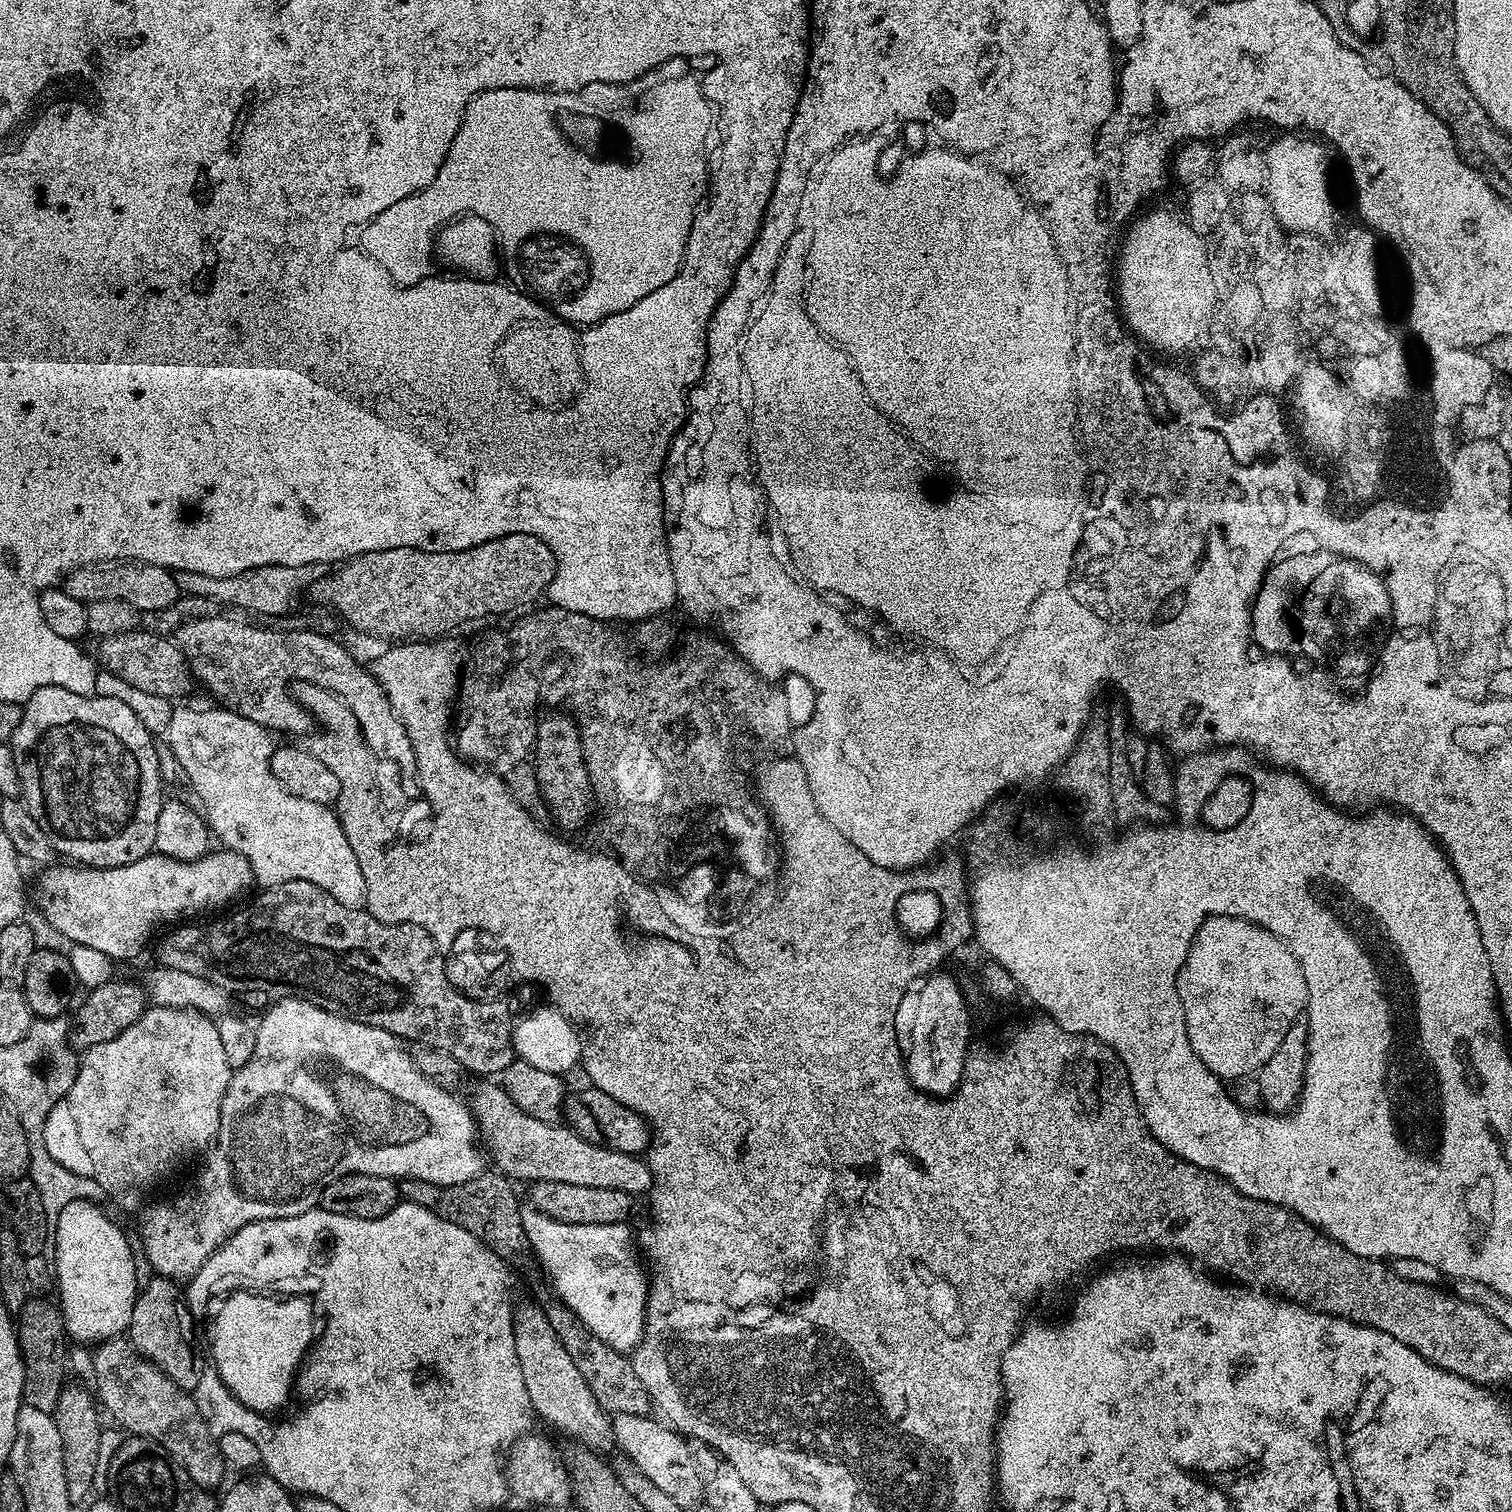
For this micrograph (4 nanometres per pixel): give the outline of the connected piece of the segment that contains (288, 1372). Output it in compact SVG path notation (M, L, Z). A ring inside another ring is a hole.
M244 1290L248 1292L234 1292L222 1304L218 1310L218 1314L214 1320L212 1328L212 1356L214 1358L214 1370L222 1378L223 1384L230 1390L232 1396L238 1398L240 1402L247 1406L248 1409L253 1409L261 1414L273 1414L279 1408L284 1408L288 1404L288 1395L291 1397L294 1392L296 1383L296 1374L300 1371L305 1356L308 1355L314 1341L314 1326L312 1325L312 1301L307 1295L305 1296L284 1296L279 1300L276 1296L260 1296L254 1294L252 1290Z

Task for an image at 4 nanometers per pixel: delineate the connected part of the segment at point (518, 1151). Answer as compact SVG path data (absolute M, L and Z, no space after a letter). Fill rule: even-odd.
M488 1078L481 1079L479 1083L480 1085L472 1092L472 1100L470 1099L472 1117L476 1119L476 1127L491 1163L492 1160L496 1163L493 1164L495 1171L507 1176L509 1180L513 1182L519 1182L519 1180L570 1182L570 1186L594 1186L602 1190L622 1190L629 1194L647 1193L651 1189L652 1172L639 1155L622 1154L618 1150L610 1150L606 1146L586 1142L586 1138L582 1138L567 1126L538 1122L538 1118L526 1114L526 1110L514 1106L514 1098L510 1098L499 1083Z

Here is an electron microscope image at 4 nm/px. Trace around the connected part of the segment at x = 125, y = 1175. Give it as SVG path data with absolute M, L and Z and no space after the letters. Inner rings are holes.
M148 1006L144 1013L134 1022L134 1026L126 1026L122 1034L118 1034L110 1042L102 1042L93 1048L83 1049L79 1057L80 1069L70 1086L66 1097L68 1104L68 1116L72 1119L72 1128L76 1131L76 1140L88 1159L87 1171L92 1179L98 1182L101 1193L107 1196L121 1196L124 1200L132 1200L139 1192L147 1190L151 1184L156 1184L167 1172L172 1172L183 1160L191 1156L199 1157L207 1153L212 1147L218 1126L220 1125L220 1111L222 1110L222 1098L226 1094L226 1086L232 1081L234 1069L226 1062L226 1054L222 1050L222 1042L218 1039L216 1020L209 1018L199 1012L193 1012L186 1008L161 1008L159 1006Z

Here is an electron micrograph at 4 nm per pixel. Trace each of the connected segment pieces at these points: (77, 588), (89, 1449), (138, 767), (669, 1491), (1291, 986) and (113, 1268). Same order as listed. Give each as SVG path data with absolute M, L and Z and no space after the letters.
M125 563L123 566L89 566L68 573L62 589L71 598L76 598L85 606L103 600L121 600L136 609L137 613L166 610L177 603L182 596L176 585L175 575L169 569L153 564Z
M71 1384L62 1388L54 1415L58 1426L58 1435L62 1437L62 1462L66 1466L66 1494L70 1494L70 1502L76 1506L80 1504L80 1500L87 1501L89 1499L87 1496L91 1494L92 1487L96 1484L96 1475L99 1472L101 1475L102 1472L102 1460L100 1464L100 1416L102 1417L102 1412L89 1389L88 1393L86 1389Z
M47 684L39 688L37 692L24 701L24 713L22 722L18 724L18 730L14 732L11 747L14 754L14 762L17 763L18 778L20 779L20 791L22 799L28 805L28 813L42 826L42 830L52 841L52 847L56 849L61 857L69 856L69 861L80 866L91 866L93 868L113 868L114 866L126 866L138 858L149 855L153 851L156 843L156 827L158 826L158 814L162 810L166 799L164 784L160 781L160 756L156 753L156 744L153 733L138 722L138 714L130 710L123 702L118 702L118 698L102 698L95 694L83 696L74 694L62 686Z
M616 1414L611 1417L612 1439L615 1447L620 1447L632 1459L639 1475L644 1476L658 1490L663 1490L678 1506L685 1510L695 1509L704 1500L704 1481L696 1463L693 1449L688 1449L689 1441L681 1433L651 1415Z
M1211 916L1202 922L1176 979L1176 993L1186 1020L1216 1020L1216 1024L1192 1024L1192 1028L1200 1028L1200 1032L1204 1032L1204 1028L1244 1028L1248 1020L1260 1016L1260 1004L1264 1004L1264 1012L1268 1012L1268 1004L1292 1002L1296 988L1304 988L1304 975L1294 954L1289 954L1280 938L1270 934L1270 930L1237 916Z
M75 1200L62 1206L62 1210L54 1216L56 1284L60 1287L58 1309L63 1317L65 1333L73 1341L81 1340L89 1346L97 1342L115 1340L121 1334L127 1333L138 1291L136 1256L132 1253L132 1244L128 1241L127 1234L99 1208L100 1206L94 1200Z

